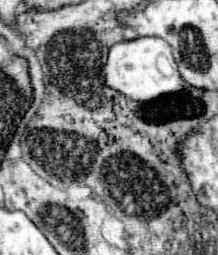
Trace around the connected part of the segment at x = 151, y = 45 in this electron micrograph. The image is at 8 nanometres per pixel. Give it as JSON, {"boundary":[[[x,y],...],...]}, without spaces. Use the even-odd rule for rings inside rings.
{"boundary":[[[139,37],[133,41],[123,41],[123,43],[113,45],[109,49],[107,63],[103,65],[103,81],[117,93],[137,103],[145,103],[161,95],[177,93],[183,89],[183,81],[177,73],[171,47],[159,37]]]}

